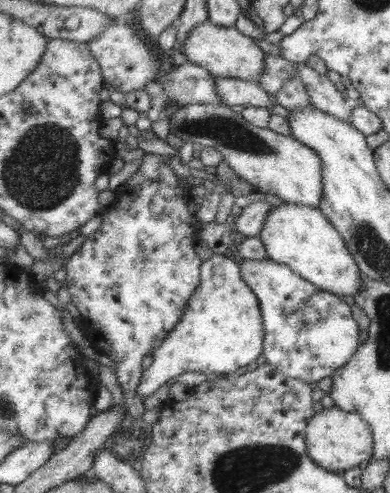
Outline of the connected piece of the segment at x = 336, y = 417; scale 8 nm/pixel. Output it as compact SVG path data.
M335 406L315 412L305 426L305 449L313 462L325 470L344 471L371 459L373 439L371 427L353 412L345 412Z

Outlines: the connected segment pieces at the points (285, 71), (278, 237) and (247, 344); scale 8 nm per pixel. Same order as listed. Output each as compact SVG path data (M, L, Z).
M267 53L264 59L263 75L255 85L270 93L275 93L287 80L297 76L295 63L285 60L281 55Z
M281 202L278 206L271 206L267 216L265 216L263 228L259 230L257 237L263 243L267 258L277 264L284 264L291 272L296 273L302 280L313 284L313 286L335 295L341 294L341 296L352 296L359 292L359 288L362 286L362 275L357 264L349 255L345 241L341 239L339 231L316 208L287 202Z
M213 253L200 264L200 284L188 300L184 319L153 352L153 364L144 369L137 394L143 399L149 398L183 372L201 372L212 377L223 373L230 375L231 370L241 371L241 366L260 362L261 344L263 326L259 303L241 277L238 259L232 253Z

